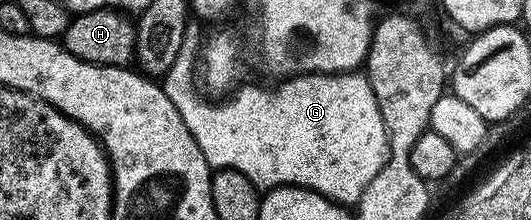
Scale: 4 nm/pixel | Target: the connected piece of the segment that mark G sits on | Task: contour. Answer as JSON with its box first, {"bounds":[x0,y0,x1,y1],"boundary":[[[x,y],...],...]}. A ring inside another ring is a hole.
{"bounds":[161,21,389,203],"boundary":[[[188,21],[175,67],[165,75],[161,85],[165,96],[173,100],[173,108],[181,112],[185,128],[189,128],[193,140],[197,140],[197,148],[201,148],[201,156],[205,156],[212,171],[241,172],[241,176],[251,181],[260,192],[274,190],[277,186],[304,186],[306,190],[315,190],[325,196],[330,202],[358,203],[369,180],[381,172],[389,157],[387,129],[381,120],[381,108],[366,73],[300,74],[294,79],[295,90],[263,90],[259,94],[257,87],[247,86],[243,90],[243,102],[214,106],[206,102],[195,87],[197,63],[205,41],[205,33],[198,25],[202,26],[198,21]]]}

